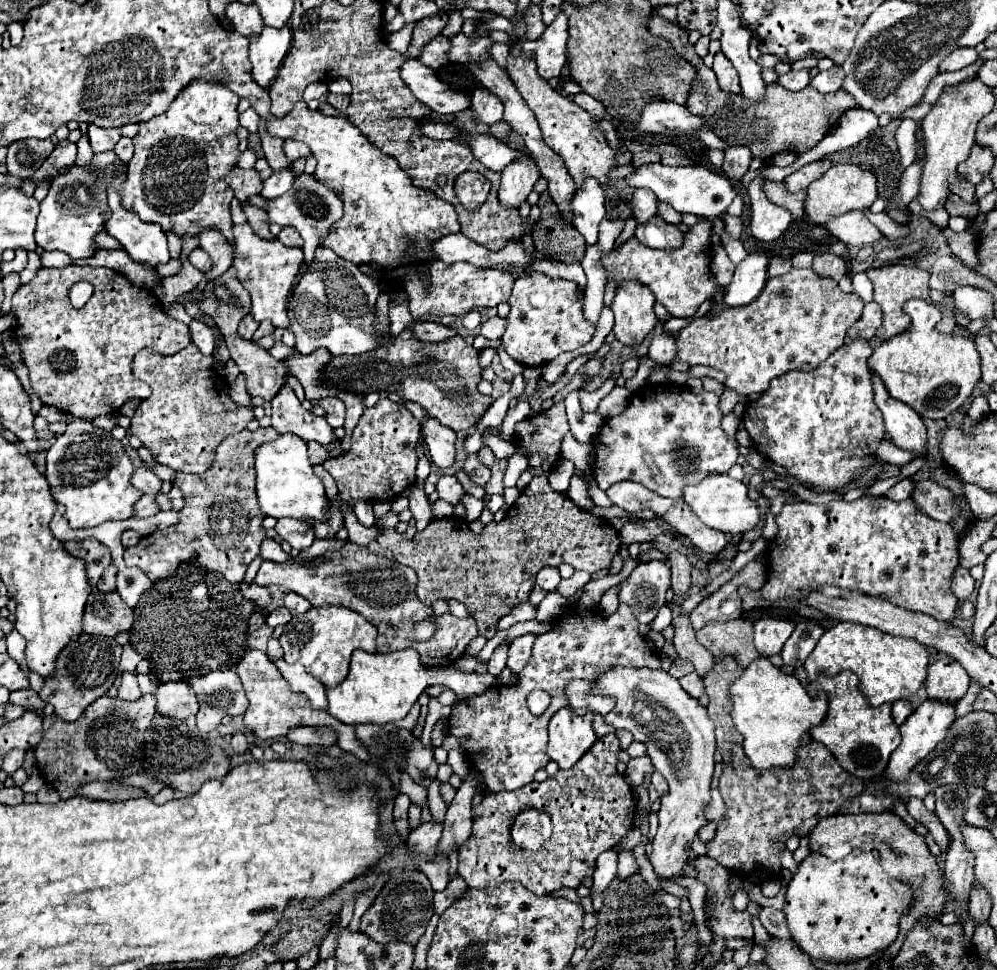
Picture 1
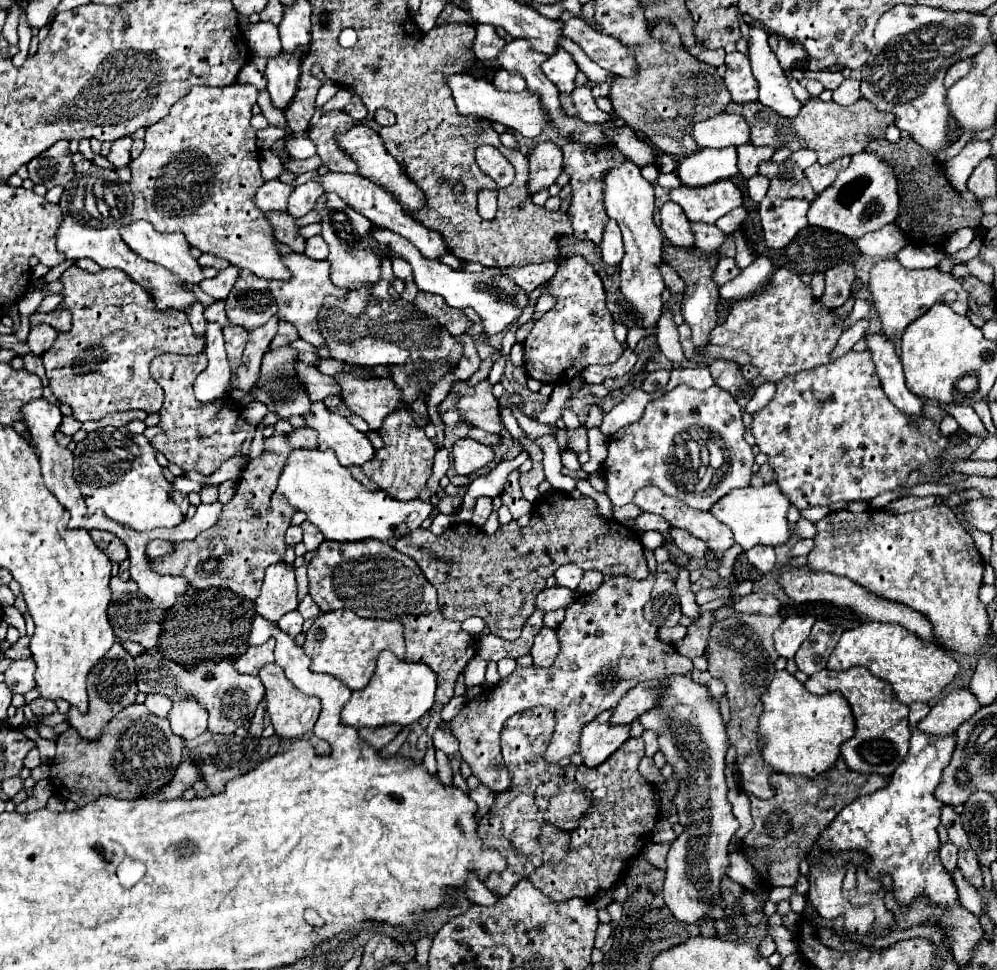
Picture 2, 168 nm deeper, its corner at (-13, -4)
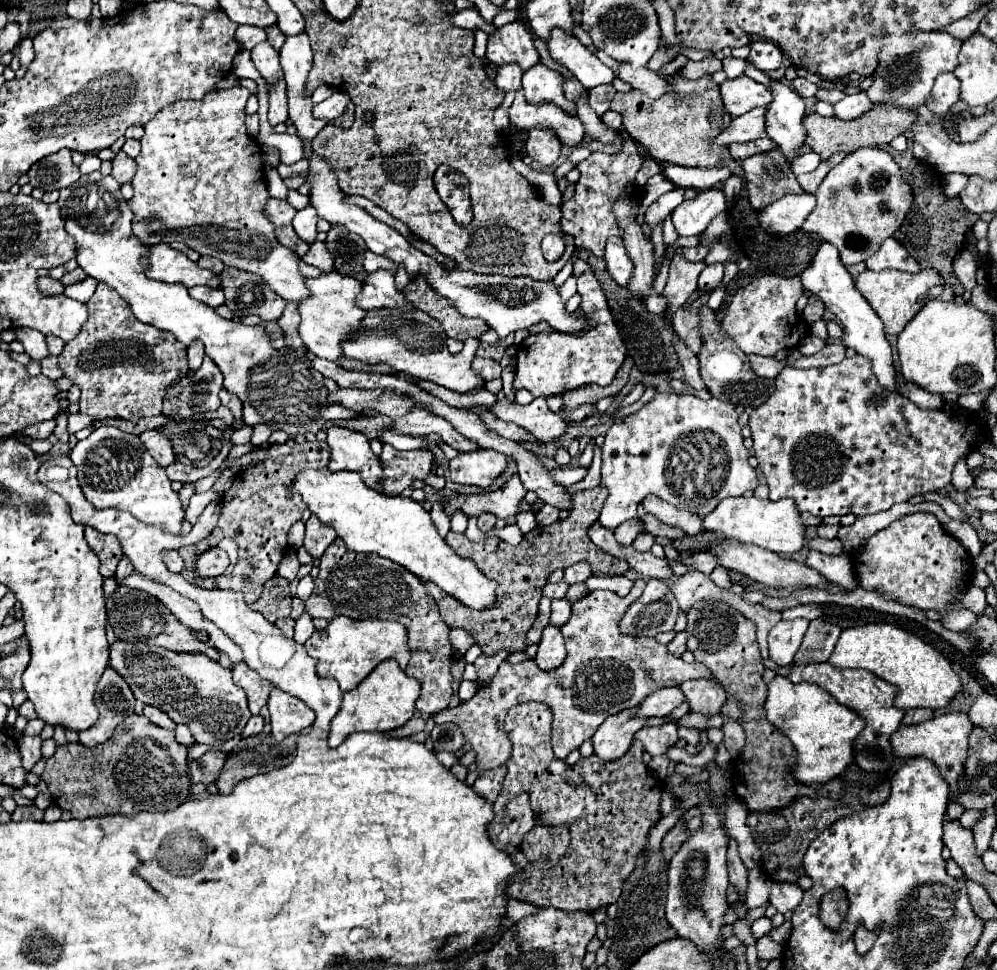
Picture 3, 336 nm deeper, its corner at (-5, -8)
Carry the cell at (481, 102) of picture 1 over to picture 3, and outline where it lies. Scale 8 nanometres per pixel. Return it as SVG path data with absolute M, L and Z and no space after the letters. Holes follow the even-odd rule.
M504 64L498 70L496 76L496 86L502 92L510 92L510 90L520 90L522 88L522 70L516 64Z

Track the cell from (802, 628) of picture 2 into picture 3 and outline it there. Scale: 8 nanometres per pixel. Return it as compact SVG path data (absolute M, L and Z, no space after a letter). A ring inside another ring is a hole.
M796 618L790 622L778 622L768 636L770 644L770 660L774 660L778 666L788 666L794 660L794 654L798 652L802 638L808 630L810 620Z

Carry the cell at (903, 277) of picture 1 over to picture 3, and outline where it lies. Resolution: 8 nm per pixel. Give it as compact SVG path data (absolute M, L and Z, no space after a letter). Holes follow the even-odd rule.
M864 270L858 278L856 278L856 290L868 300L868 304L874 308L874 312L882 318L884 322L884 330L886 334L900 334L902 328L920 312L920 308L926 304L928 300L928 290L932 286L942 286L944 288L944 300L954 300L952 288L944 282L944 278L936 272L936 270L920 270L918 274L908 274L908 272L900 272L900 270L882 270L882 272L872 272L872 270Z

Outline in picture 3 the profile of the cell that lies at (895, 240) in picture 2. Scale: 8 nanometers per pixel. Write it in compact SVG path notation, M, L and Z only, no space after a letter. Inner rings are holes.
M894 238L884 240L880 250L872 258L866 260L866 268L874 270L874 272L880 272L880 270L902 270L902 272L910 272L910 274L920 272L920 264Z

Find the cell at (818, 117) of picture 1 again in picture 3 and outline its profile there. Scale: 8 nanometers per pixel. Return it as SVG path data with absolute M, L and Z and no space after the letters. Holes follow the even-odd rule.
M878 104L868 114L864 114L858 120L852 120L852 122L844 122L844 120L834 118L834 116L824 118L820 114L810 114L810 116L804 118L804 126L808 130L806 144L812 146L812 150L818 152L822 156L822 160L826 160L834 152L850 154L852 150L858 150L858 148L864 148L864 146L884 146L884 144L892 142L892 138L896 138L898 134L904 134L906 130L910 130L910 126L916 120L918 120L916 112L896 108L896 106L888 106L888 104Z

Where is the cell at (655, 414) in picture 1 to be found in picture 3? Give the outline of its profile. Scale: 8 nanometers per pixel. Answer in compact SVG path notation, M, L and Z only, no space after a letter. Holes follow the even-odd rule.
M656 394L638 412L626 416L620 424L614 424L608 430L602 446L602 486L606 486L610 494L598 522L608 530L616 530L616 526L636 516L638 504L648 494L704 518L720 504L720 500L754 490L758 486L758 476L756 468L752 468L748 462L750 454L744 446L738 418L740 416L732 402L722 402L718 398L700 400L698 396L690 394Z

